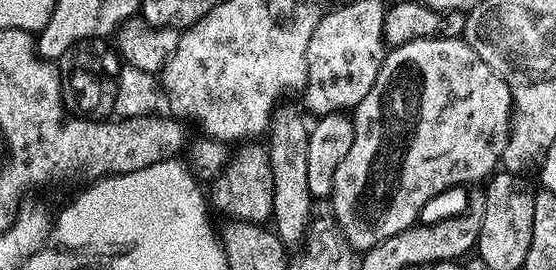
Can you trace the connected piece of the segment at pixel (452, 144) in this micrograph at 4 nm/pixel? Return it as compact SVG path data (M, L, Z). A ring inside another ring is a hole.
M462 37L418 39L392 47L384 54L373 89L365 93L365 101L353 108L353 145L349 145L345 161L337 165L337 177L333 177L329 196L335 220L356 252L368 251L373 245L416 226L423 206L430 199L440 197L462 183L482 184L500 166L507 140L511 137L511 90L500 75L485 65L485 61L474 57L455 59L455 55L471 54L471 46ZM373 159L407 159L401 185L395 185L395 175L389 175L387 171L391 163L377 165ZM431 169L437 169L437 177L441 175L445 183L425 185L423 179L427 179L427 171Z

